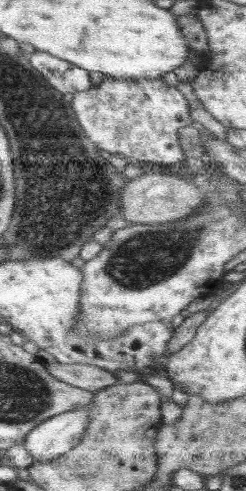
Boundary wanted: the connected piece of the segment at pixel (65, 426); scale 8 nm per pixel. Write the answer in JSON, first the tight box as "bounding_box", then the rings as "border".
{"bounding_box":[23,404,90,463],"border":[[[90,404],[54,415],[28,432],[23,441],[33,463],[50,463],[80,443],[88,424]]]}

